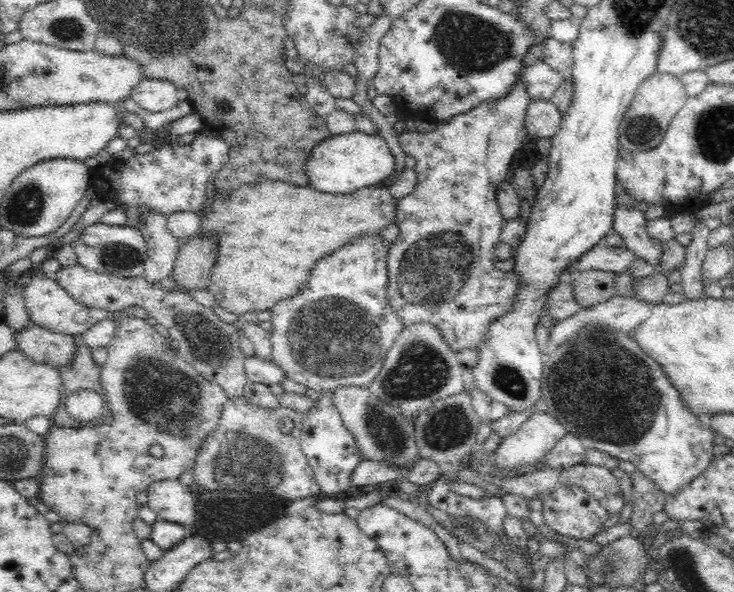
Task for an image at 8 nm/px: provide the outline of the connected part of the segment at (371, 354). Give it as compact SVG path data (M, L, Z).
M370 234L361 235L358 240L350 242L345 245L344 248L336 250L334 254L322 258L312 274L310 274L310 280L308 280L308 286L302 291L298 291L296 295L292 296L290 299L285 299L284 301L276 302L276 304L271 308L271 324L272 330L269 336L272 345L272 355L273 360L280 369L284 371L284 374L288 379L292 379L298 384L302 384L305 388L310 388L310 390L316 390L316 392L321 393L323 390L330 390L334 393L336 388L340 386L366 386L376 378L376 375L383 368L387 353L392 348L394 341L398 338L398 334L403 328L400 317L395 313L395 310L391 307L388 301L388 271L387 271L387 256L390 250L390 245L384 241L384 238L380 234Z

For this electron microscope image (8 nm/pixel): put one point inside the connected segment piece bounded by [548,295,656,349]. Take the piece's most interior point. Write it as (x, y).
(623, 314)

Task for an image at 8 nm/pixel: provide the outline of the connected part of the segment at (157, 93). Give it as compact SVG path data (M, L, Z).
M142 78L132 88L131 98L148 112L164 112L178 104L178 88L168 80Z

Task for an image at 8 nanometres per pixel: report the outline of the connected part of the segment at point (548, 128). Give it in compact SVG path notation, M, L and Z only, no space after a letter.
M536 99L528 103L524 126L534 138L552 138L560 128L563 114L550 100Z

